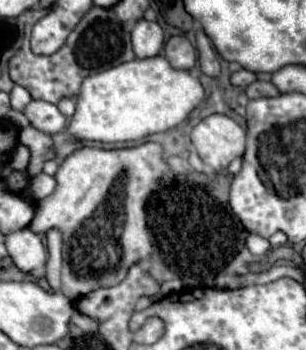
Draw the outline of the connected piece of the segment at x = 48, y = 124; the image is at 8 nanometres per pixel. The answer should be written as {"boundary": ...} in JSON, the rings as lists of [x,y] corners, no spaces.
{"boundary":[[[30,101],[24,115],[36,129],[44,133],[58,133],[68,125],[68,119],[58,111],[58,107],[46,101]]]}

